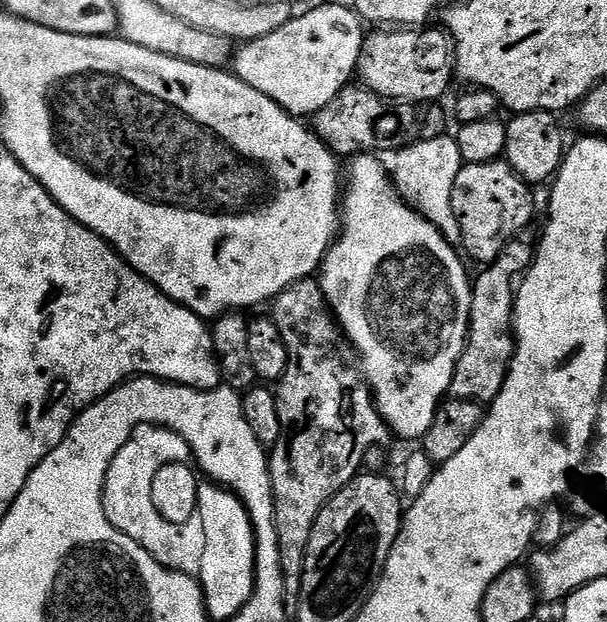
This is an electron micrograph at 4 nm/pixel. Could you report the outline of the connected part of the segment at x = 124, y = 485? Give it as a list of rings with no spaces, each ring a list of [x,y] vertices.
[[[149,425],[138,427],[130,437],[130,441],[126,441],[126,445],[122,445],[122,449],[118,449],[118,453],[110,461],[110,469],[104,478],[104,512],[110,525],[114,525],[114,529],[126,533],[126,537],[138,541],[138,545],[142,545],[142,549],[146,549],[146,553],[150,553],[163,567],[191,576],[195,576],[199,572],[202,549],[206,549],[206,532],[202,530],[199,518],[174,521],[168,519],[164,512],[159,512],[154,500],[154,480],[159,476],[160,469],[165,468],[166,465],[192,467],[193,463],[192,452],[189,451],[188,443],[182,436],[165,427]]]

